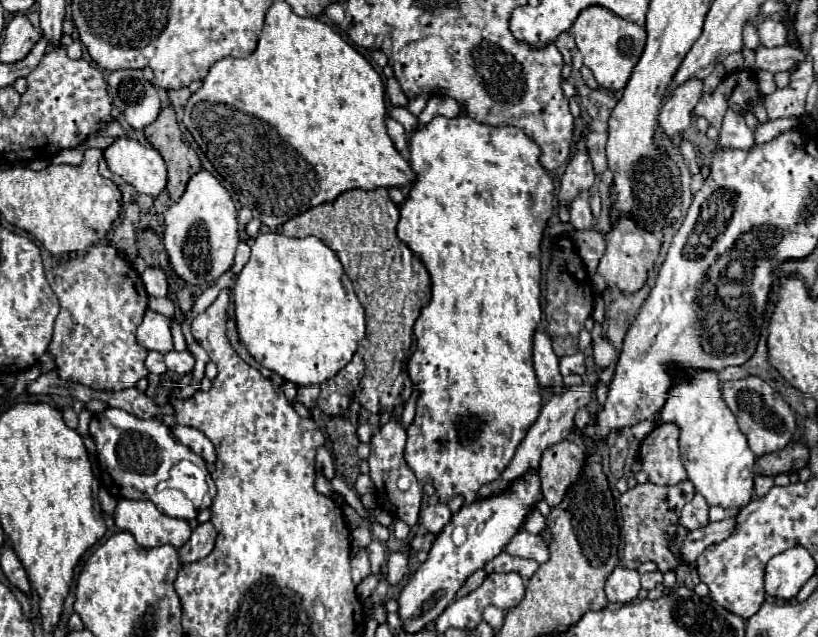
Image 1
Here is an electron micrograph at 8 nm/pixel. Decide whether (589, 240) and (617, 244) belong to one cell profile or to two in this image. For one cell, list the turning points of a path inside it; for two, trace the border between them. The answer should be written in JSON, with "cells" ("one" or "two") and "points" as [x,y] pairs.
{"cells":"two","points":[[592,279],[595,277],[598,265],[600,264],[600,259],[602,259],[604,253],[606,252],[607,241],[605,236]]}

